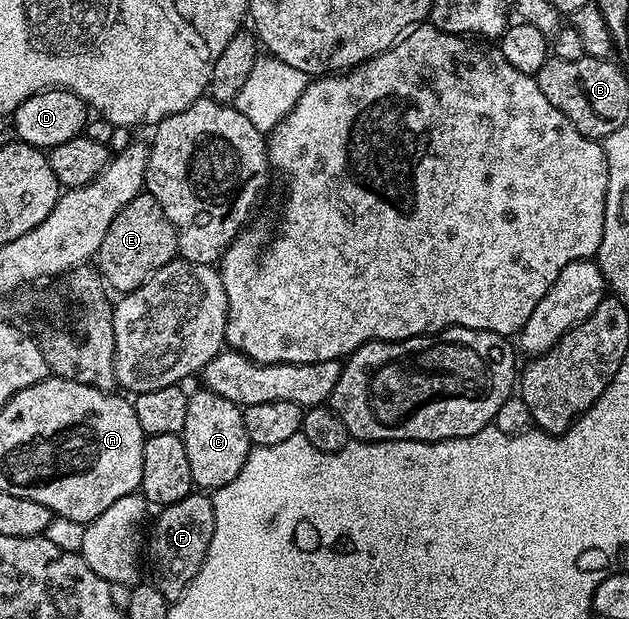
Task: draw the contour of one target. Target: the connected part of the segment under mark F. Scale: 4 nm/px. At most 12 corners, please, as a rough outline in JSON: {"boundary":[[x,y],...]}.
{"boundary":[[213,498],[164,506],[147,533],[157,590],[172,603],[203,567]]}

